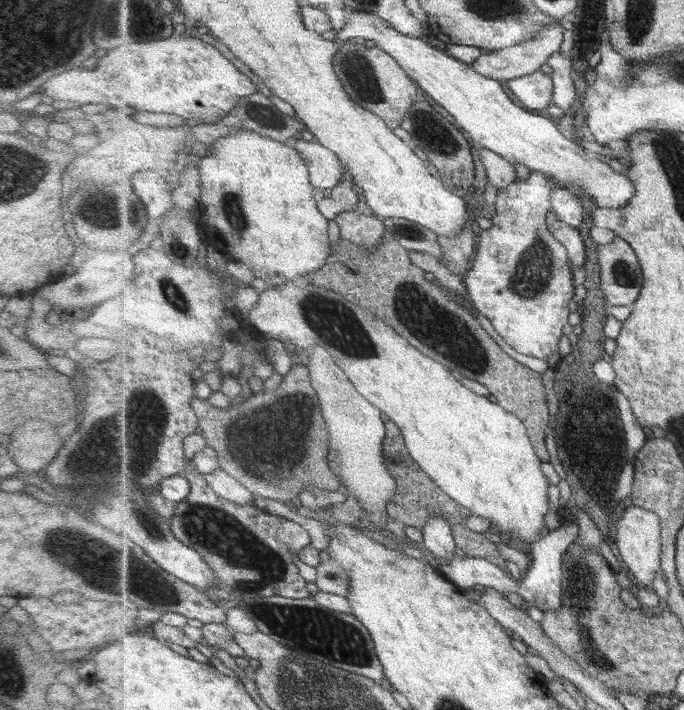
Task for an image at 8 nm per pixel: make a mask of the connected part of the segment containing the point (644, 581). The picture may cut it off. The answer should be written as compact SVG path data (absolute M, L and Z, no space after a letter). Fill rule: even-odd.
M626 503L623 507L621 520L615 524L615 534L618 552L624 561L623 568L627 568L630 576L638 586L650 587L657 572L662 568L663 556L663 528L662 519L653 510Z

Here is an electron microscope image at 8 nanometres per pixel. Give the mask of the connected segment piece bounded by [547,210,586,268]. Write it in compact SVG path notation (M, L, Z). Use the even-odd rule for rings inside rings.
M553 210L548 214L547 224L555 238L558 238L559 242L562 242L563 246L567 248L573 268L583 268L586 263L585 241L577 227L559 220L559 216Z

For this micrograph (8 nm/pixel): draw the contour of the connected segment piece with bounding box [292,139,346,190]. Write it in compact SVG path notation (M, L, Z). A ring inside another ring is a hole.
M296 139L292 144L310 167L311 184L314 188L334 189L346 176L346 168L341 159L318 140L302 141Z

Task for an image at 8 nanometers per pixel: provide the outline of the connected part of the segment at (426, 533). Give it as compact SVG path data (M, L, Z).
M431 517L421 532L423 545L437 558L454 558L458 546L449 519Z

